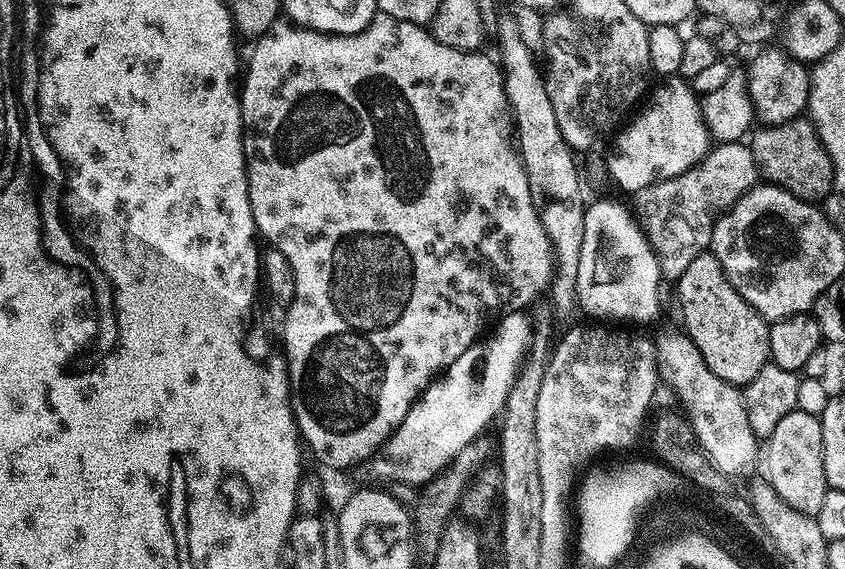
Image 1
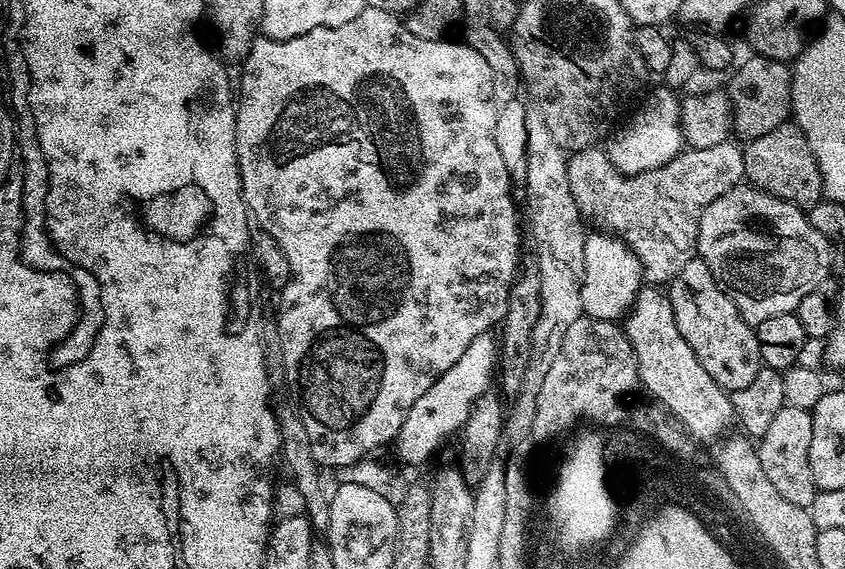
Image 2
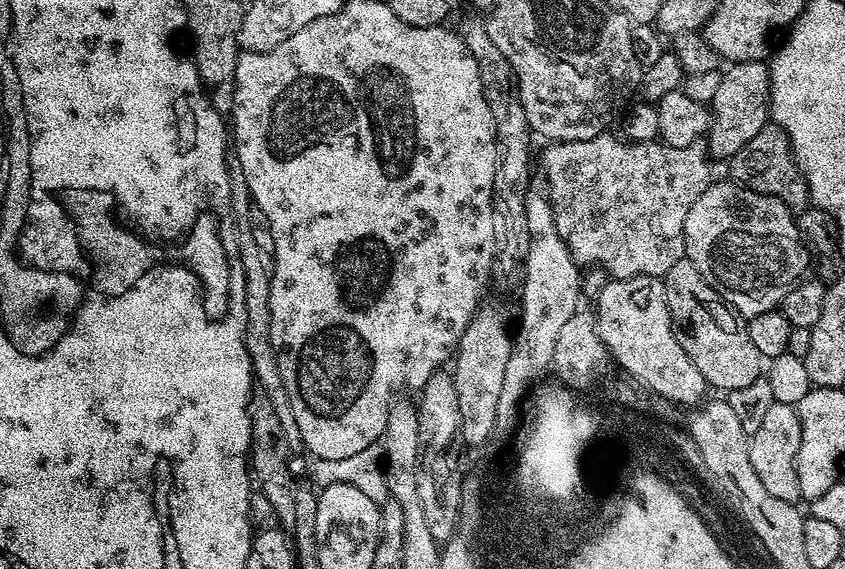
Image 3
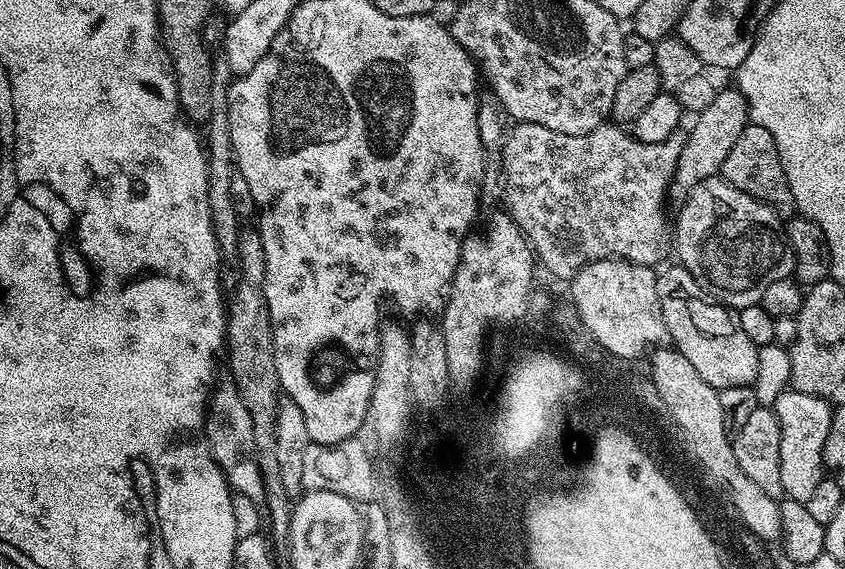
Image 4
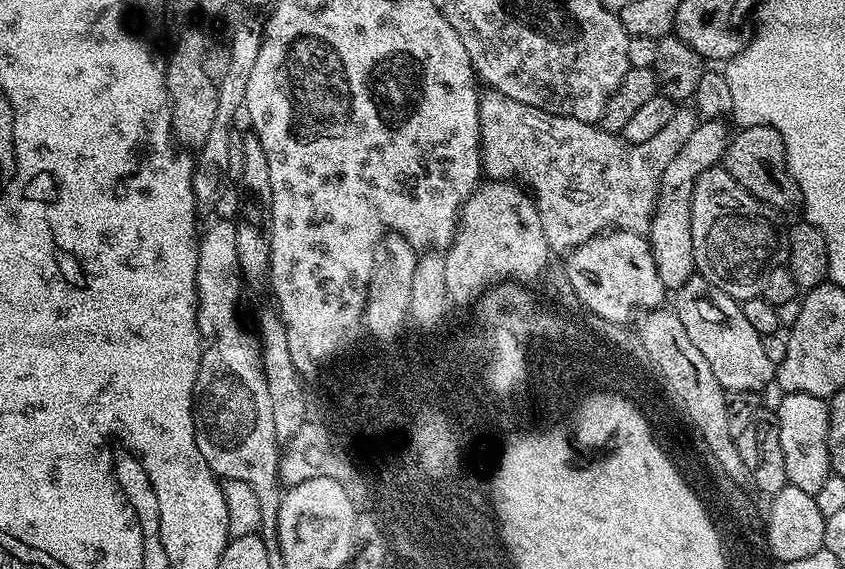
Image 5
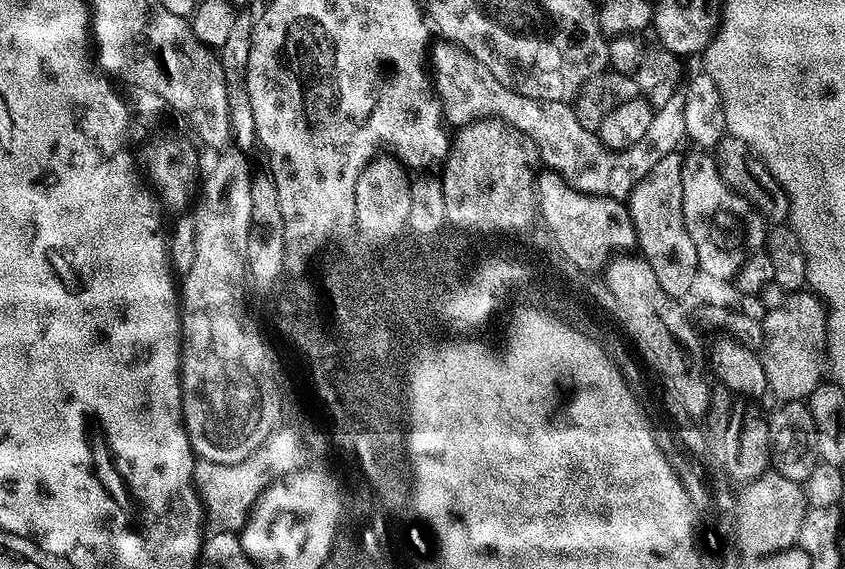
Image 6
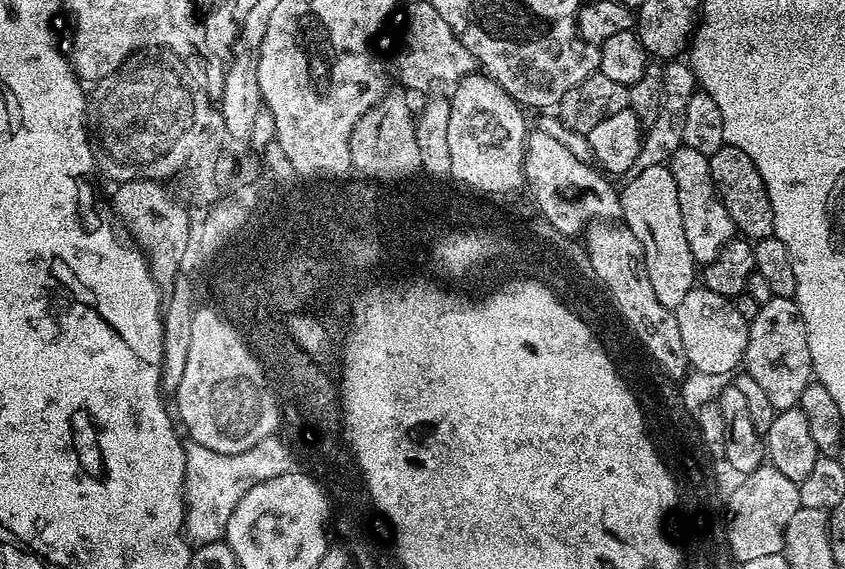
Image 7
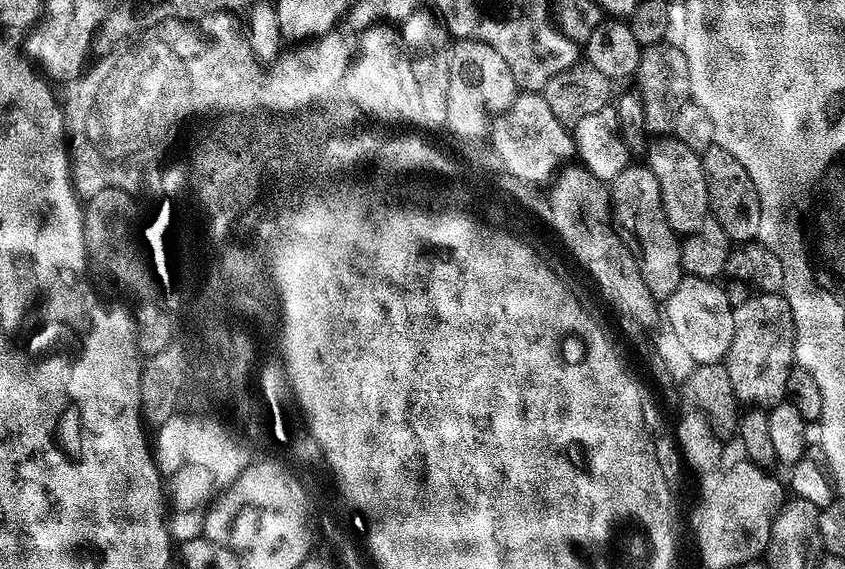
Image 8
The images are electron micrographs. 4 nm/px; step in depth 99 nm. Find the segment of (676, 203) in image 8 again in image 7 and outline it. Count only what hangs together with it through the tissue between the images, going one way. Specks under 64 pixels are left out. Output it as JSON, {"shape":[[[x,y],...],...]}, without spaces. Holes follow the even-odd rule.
{"shape":[[[681,147],[671,153],[667,161],[668,168],[674,174],[674,182],[678,185],[678,207],[682,210],[682,230],[686,230],[686,243],[690,246],[690,254],[694,254],[697,265],[712,264],[727,244],[734,239],[728,235],[728,221],[731,220],[726,206],[712,185],[712,175],[708,165],[708,157],[693,148]]]}

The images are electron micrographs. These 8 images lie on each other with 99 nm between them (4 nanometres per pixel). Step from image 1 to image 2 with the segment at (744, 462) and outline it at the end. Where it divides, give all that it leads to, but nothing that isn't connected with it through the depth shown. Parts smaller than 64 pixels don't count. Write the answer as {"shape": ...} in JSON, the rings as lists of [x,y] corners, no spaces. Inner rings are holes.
{"shape":[[[641,287],[636,294],[636,301],[623,317],[622,329],[638,358],[642,388],[660,403],[657,405],[668,409],[684,424],[694,441],[715,441],[731,429],[728,427],[733,427],[731,395],[718,386],[710,374],[706,374],[702,362],[698,362],[694,350],[690,350],[690,342],[678,334],[674,310],[667,295],[659,287]]]}

